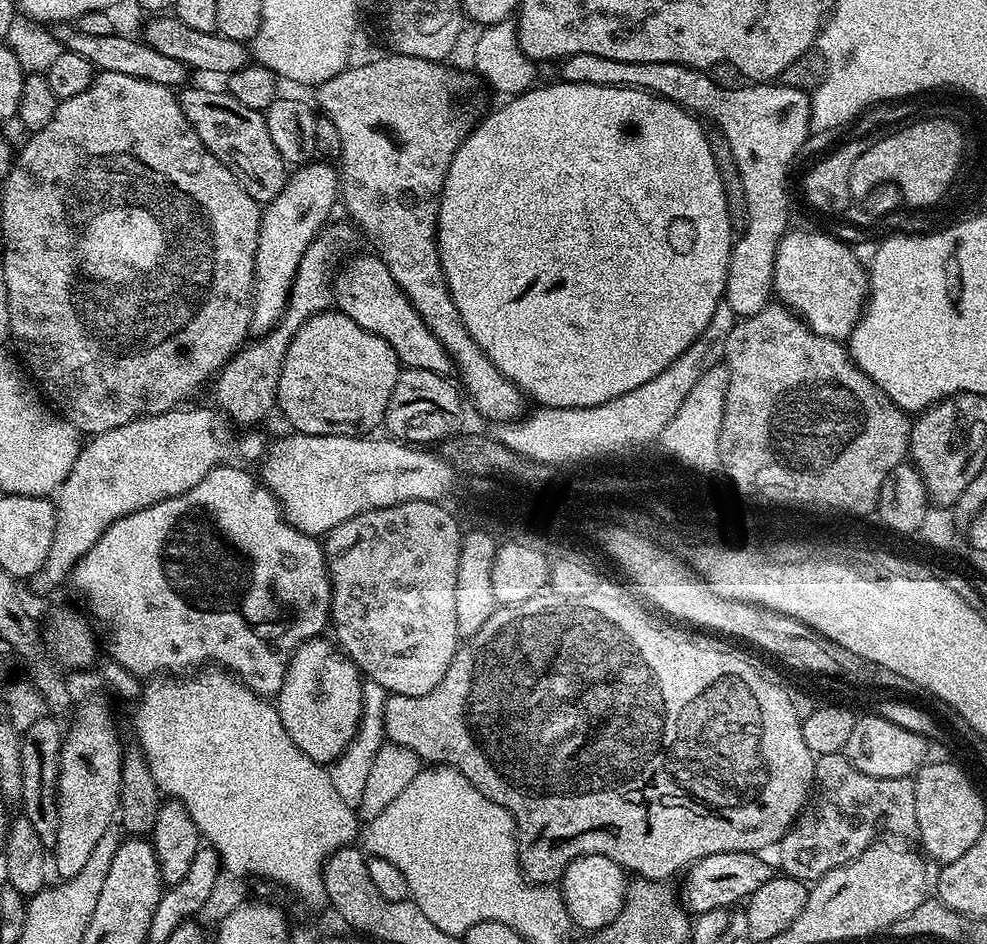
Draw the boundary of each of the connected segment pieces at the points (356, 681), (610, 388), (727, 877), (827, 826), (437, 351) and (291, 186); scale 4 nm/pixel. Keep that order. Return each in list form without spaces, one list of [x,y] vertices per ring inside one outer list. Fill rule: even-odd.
[[[324,639],[303,640],[296,647],[296,651],[288,659],[288,669],[280,691],[274,697],[274,703],[278,718],[282,718],[282,726],[286,726],[286,734],[294,738],[294,746],[298,746],[302,754],[310,754],[314,762],[328,766],[343,754],[360,724],[362,673],[354,661],[349,660],[331,639]]]
[[[555,82],[545,88],[533,86],[527,92],[513,95],[505,99],[501,108],[496,108],[484,121],[477,123],[468,137],[460,144],[460,149],[450,162],[450,170],[446,174],[444,189],[440,192],[440,209],[436,215],[436,252],[440,255],[440,265],[450,290],[450,298],[466,326],[470,330],[470,338],[478,342],[478,346],[494,362],[494,366],[509,380],[515,388],[519,388],[525,397],[537,400],[537,405],[545,408],[581,408],[582,406],[602,406],[602,402],[610,402],[610,398],[618,398],[618,394],[627,394],[637,386],[650,382],[650,378],[658,378],[674,358],[681,356],[689,346],[700,337],[702,330],[710,326],[710,318],[714,318],[714,310],[724,300],[724,287],[728,277],[728,263],[734,243],[732,232],[732,216],[728,213],[728,196],[724,193],[724,180],[720,177],[720,168],[716,165],[716,156],[712,153],[712,144],[704,133],[693,113],[679,108],[674,102],[656,96],[652,92],[644,92],[641,88],[615,88],[614,86],[594,86],[593,84],[565,84]]]
[[[723,852],[722,854],[710,854],[706,858],[696,861],[683,873],[684,879],[684,896],[682,892],[682,900],[686,905],[687,911],[692,914],[699,914],[706,910],[718,910],[719,908],[731,909],[732,904],[747,901],[748,897],[754,894],[754,890],[758,890],[758,886],[771,878],[774,874],[774,868],[764,861],[763,855],[755,852]]]
[[[843,752],[817,756],[808,803],[778,845],[779,871],[796,880],[815,882],[830,874],[830,870],[858,858],[858,854],[876,843],[883,828],[888,831],[885,833],[900,834],[896,832],[915,826],[912,776],[874,778],[862,774]]]
[[[356,256],[346,264],[335,273],[331,287],[335,307],[354,318],[354,322],[358,322],[362,330],[370,330],[370,334],[378,334],[378,338],[390,342],[404,368],[430,370],[439,376],[448,376],[454,368],[450,354],[444,349],[442,342],[434,338],[426,322],[422,322],[418,310],[414,310],[410,298],[406,298],[398,282],[394,282],[390,270],[386,270],[379,256]]]
[[[309,162],[301,164],[289,175],[284,188],[263,209],[258,230],[258,250],[254,258],[254,274],[256,289],[252,297],[251,331],[256,334],[269,332],[280,321],[284,308],[288,304],[287,296],[292,289],[292,283],[298,270],[298,262],[302,262],[302,254],[310,246],[310,242],[320,235],[322,229],[329,223],[328,215],[332,207],[338,204],[338,172],[331,163]],[[267,284],[284,284],[280,292],[272,288],[267,292]],[[268,296],[276,300],[273,308],[264,308],[268,304]]]

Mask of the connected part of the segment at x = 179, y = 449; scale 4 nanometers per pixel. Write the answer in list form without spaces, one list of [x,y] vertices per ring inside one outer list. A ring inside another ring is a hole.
[[[184,406],[158,415],[141,416],[124,426],[97,433],[81,447],[78,458],[71,467],[70,474],[60,485],[54,503],[56,516],[53,541],[50,542],[46,562],[30,578],[33,592],[38,596],[52,593],[63,581],[66,582],[72,568],[94,546],[94,542],[118,518],[137,512],[146,506],[157,504],[168,497],[176,497],[193,489],[213,468],[221,467],[238,454],[244,460],[259,461],[267,451],[268,442],[263,436],[250,432],[236,438],[231,421],[217,409],[188,408]]]

